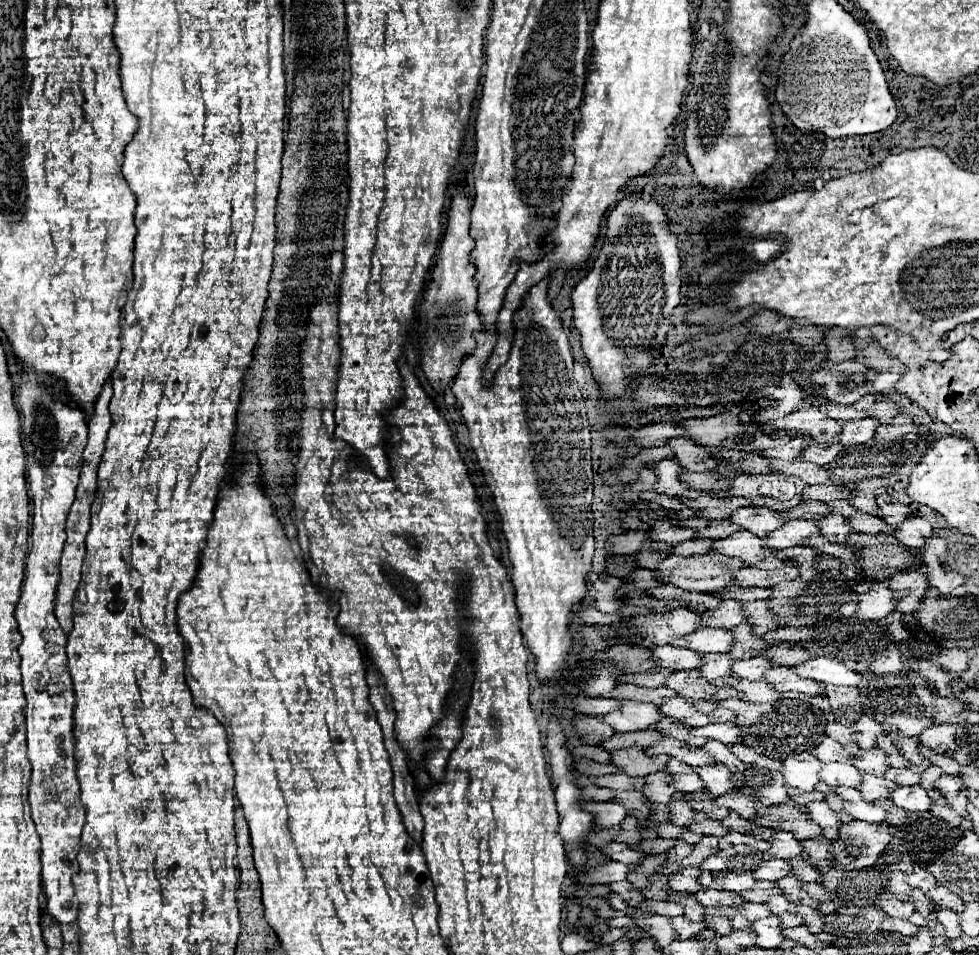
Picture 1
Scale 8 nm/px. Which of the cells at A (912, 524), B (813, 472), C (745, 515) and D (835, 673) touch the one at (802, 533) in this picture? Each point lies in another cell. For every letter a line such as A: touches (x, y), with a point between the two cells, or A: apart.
A: apart
B: apart
C: touches (777, 527)
D: apart

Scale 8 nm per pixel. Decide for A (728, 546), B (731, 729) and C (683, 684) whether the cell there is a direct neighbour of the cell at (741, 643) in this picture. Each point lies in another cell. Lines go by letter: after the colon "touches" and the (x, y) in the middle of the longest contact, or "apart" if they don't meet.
A: apart
B: apart
C: apart

